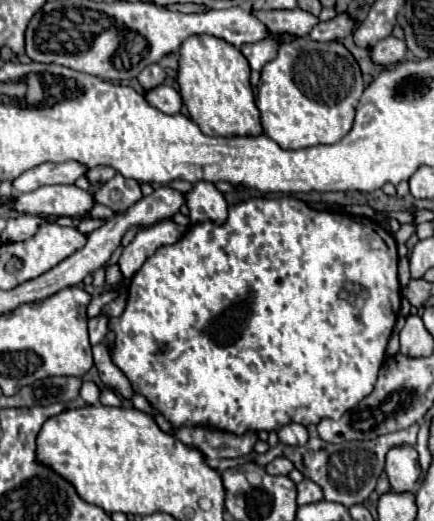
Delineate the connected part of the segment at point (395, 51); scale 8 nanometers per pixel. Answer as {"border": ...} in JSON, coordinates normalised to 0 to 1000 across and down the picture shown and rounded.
{"border":[[[896,69],[896,73],[882,73],[878,81],[869,81],[869,88],[859,88],[855,119],[873,123],[882,131],[887,127],[906,127],[906,123],[915,123],[919,115],[933,111],[933,100],[938,100],[933,81]]]}

